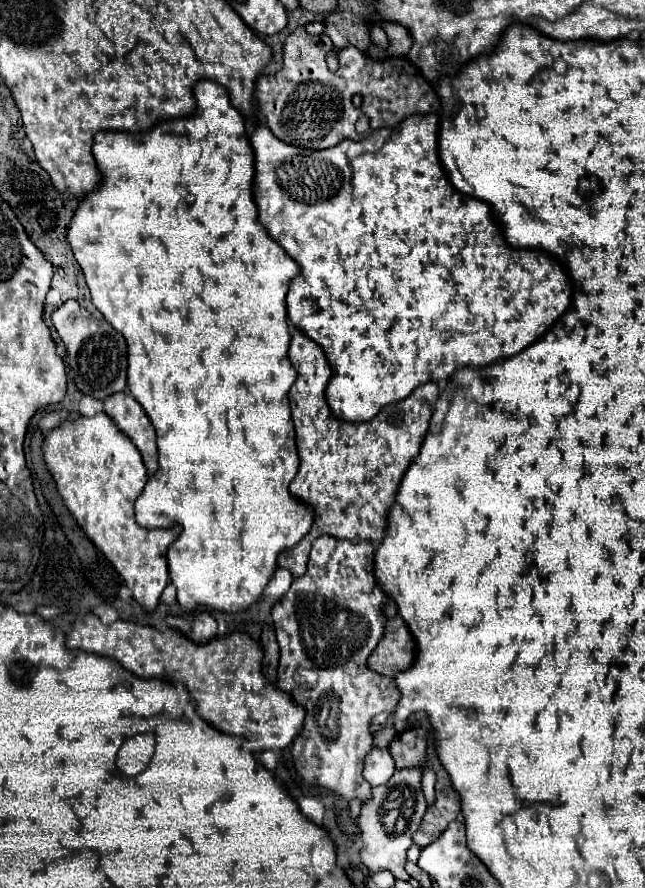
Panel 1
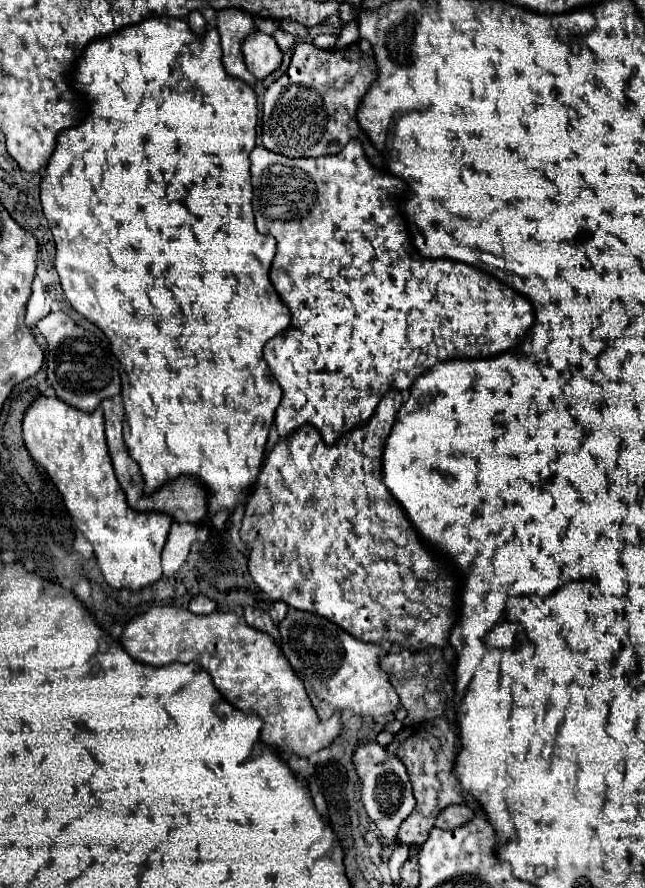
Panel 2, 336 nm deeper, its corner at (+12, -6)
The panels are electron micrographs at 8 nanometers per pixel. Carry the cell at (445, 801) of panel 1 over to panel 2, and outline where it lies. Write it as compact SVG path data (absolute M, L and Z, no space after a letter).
M448 805L446 809L442 809L442 813L436 817L436 827L438 829L454 829L460 827L462 823L470 821L474 817L474 811L466 805Z

